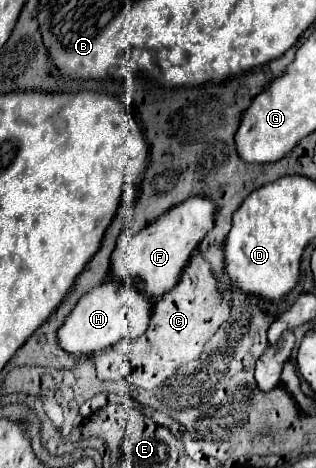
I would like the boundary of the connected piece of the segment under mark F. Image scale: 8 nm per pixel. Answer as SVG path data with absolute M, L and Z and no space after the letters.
M190 197L184 203L172 207L154 223L144 227L140 233L132 235L124 247L114 249L110 267L114 275L122 281L138 279L144 283L146 297L162 297L166 295L180 279L184 265L188 263L192 251L204 239L204 235L214 227L214 203L204 197Z

